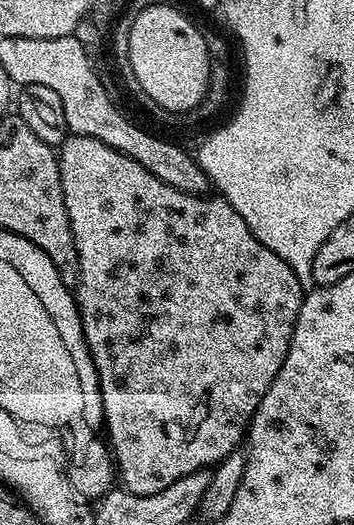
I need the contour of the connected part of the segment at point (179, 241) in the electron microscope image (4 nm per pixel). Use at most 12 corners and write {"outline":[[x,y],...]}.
{"outline":[[58,166],[124,488],[243,444],[304,290],[225,197]]}

